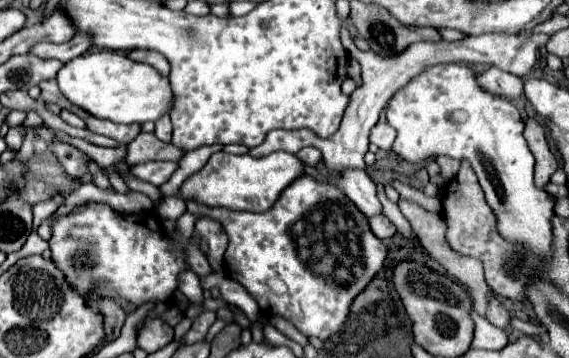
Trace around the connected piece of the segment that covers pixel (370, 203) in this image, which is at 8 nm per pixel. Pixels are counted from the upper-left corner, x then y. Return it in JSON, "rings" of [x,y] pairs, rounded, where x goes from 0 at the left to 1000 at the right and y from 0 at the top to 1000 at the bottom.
{"rings":[[[613,478],[603,494],[596,494],[596,528],[617,550],[620,573],[641,601],[641,606],[659,606],[673,601],[670,567],[663,556],[663,517],[652,506],[652,494],[638,478]]]}

